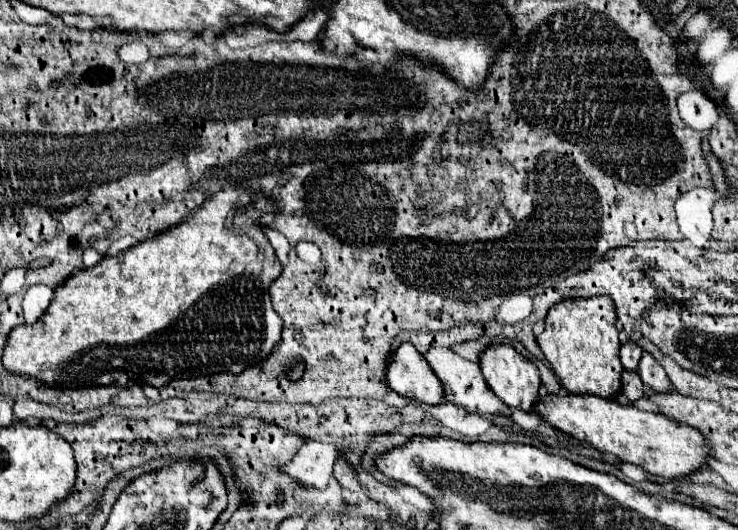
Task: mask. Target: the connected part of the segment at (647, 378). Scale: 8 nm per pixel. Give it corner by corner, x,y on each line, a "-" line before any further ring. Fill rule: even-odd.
644,354
642,360
640,360
640,370
638,370
642,382
652,388
654,392
672,392
672,386
670,386
670,380
666,378
666,372
662,370
662,366
658,366
658,362
650,356
650,354

